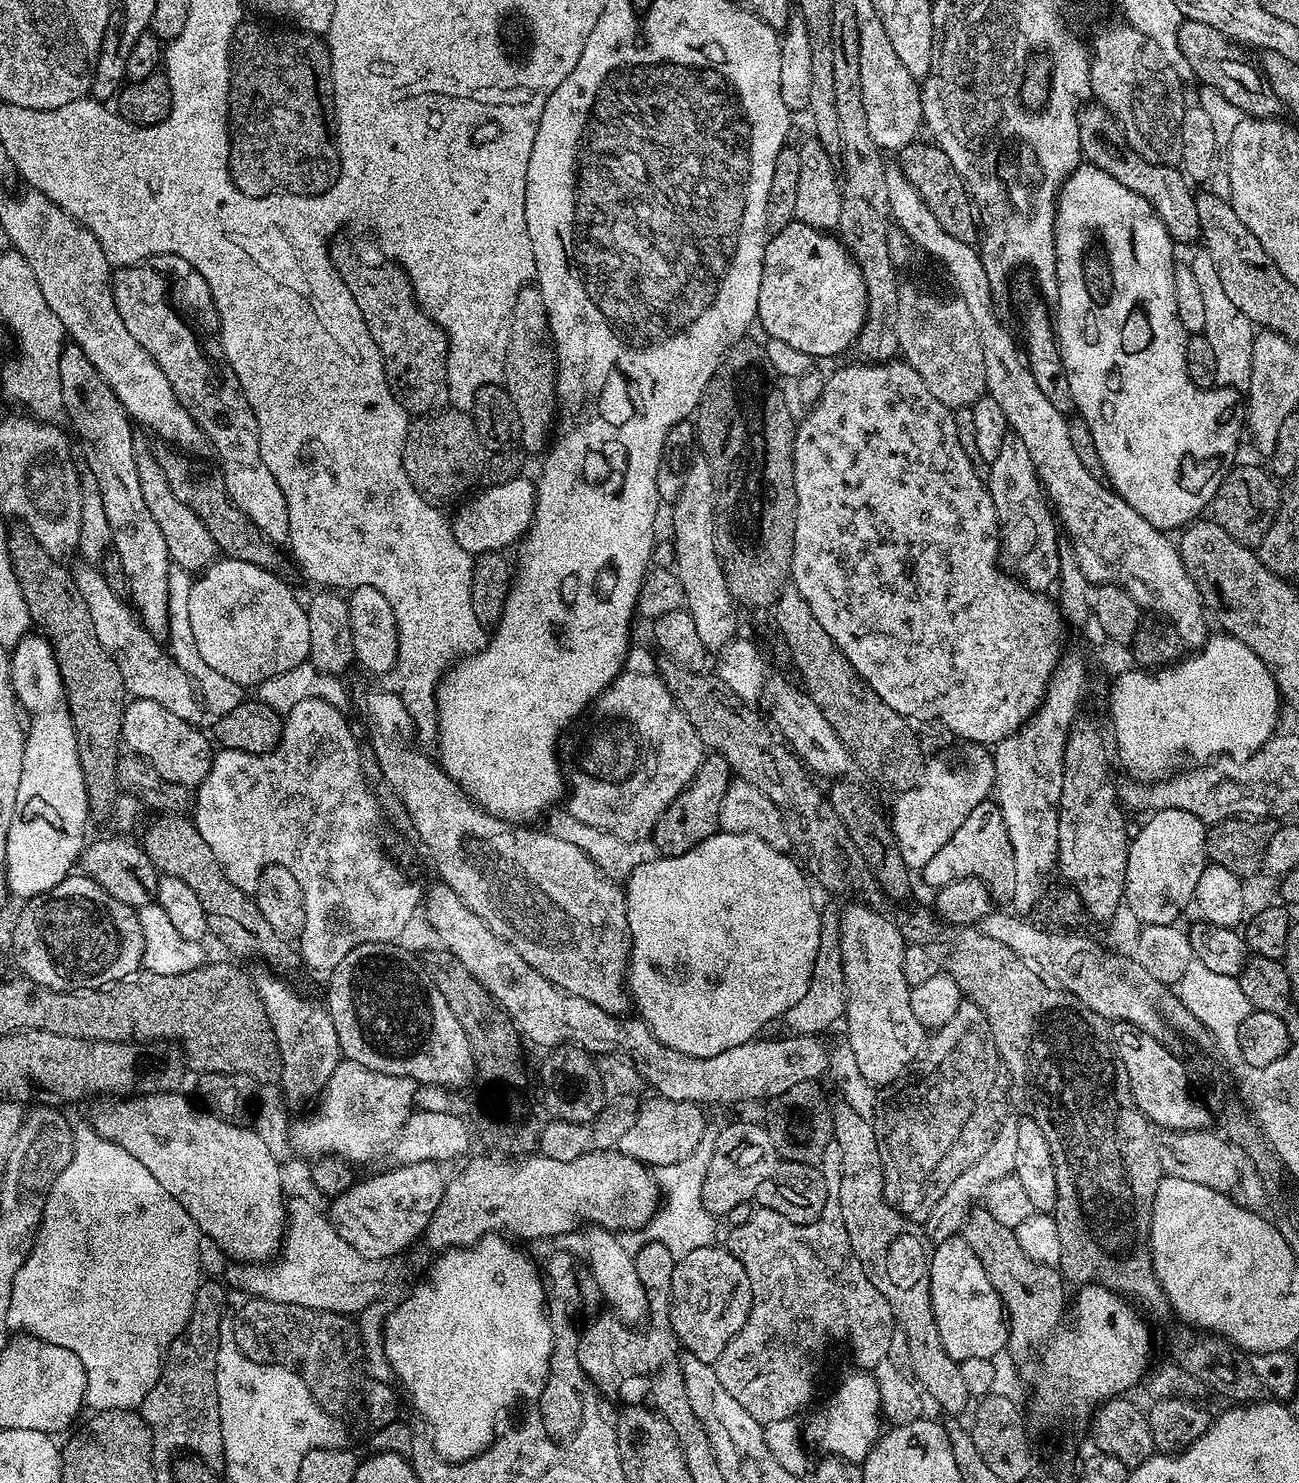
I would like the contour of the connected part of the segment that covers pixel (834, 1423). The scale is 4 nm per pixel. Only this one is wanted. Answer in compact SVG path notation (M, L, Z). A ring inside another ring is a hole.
M864 1370L855 1371L837 1386L836 1393L828 1400L828 1405L813 1418L812 1428L816 1431L816 1440L820 1443L821 1453L862 1462L868 1457L868 1452L881 1435L882 1413L874 1376Z

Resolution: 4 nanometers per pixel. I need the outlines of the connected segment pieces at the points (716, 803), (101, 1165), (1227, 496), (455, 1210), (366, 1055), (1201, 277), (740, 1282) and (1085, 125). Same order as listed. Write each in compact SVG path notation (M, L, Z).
M715 754L705 755L688 787L678 794L678 798L674 798L670 806L666 806L662 818L658 818L654 826L650 838L656 844L657 853L662 856L681 856L704 840L711 840L720 827L718 810L722 806L722 798L726 798L729 783L730 769L726 758Z
M122 1145L84 1146L84 1150L74 1150L72 1164L68 1170L58 1176L51 1191L48 1192L44 1206L44 1216L40 1219L40 1227L36 1229L36 1240L32 1243L32 1251L28 1253L26 1262L18 1270L12 1283L12 1297L8 1311L8 1327L16 1332L23 1332L38 1339L62 1346L77 1354L85 1368L87 1384L85 1403L91 1411L131 1411L137 1409L145 1400L146 1394L158 1380L164 1365L164 1356L173 1344L174 1338L188 1325L193 1312L194 1298L202 1279L200 1273L200 1227L186 1214L186 1210L166 1190L162 1190L158 1178L134 1158Z
M1239 464L1225 471L1222 486L1218 486L1216 497L1211 502L1210 516L1222 526L1222 530L1226 530L1226 534L1230 534L1230 538L1255 549L1262 538L1266 538L1266 530L1270 530L1276 521L1282 488L1271 471L1264 469L1263 472L1256 464Z
M609 1150L606 1152L591 1152L590 1154L582 1154L582 1158L574 1158L570 1162L558 1162L554 1158L546 1158L539 1154L525 1154L519 1158L505 1158L499 1154L483 1154L484 1156L476 1156L456 1177L449 1179L444 1186L442 1194L442 1202L438 1202L438 1210L434 1210L434 1214L430 1218L427 1228L424 1229L423 1239L428 1240L428 1244L435 1250L447 1250L450 1248L470 1248L473 1244L479 1242L482 1237L489 1234L507 1234L509 1237L522 1240L536 1240L539 1236L560 1236L563 1232L572 1232L579 1226L580 1220L585 1220L585 1225L595 1226L598 1228L607 1228L610 1232L624 1234L627 1228L639 1230L645 1224L652 1221L652 1217L656 1215L661 1203L662 1193L656 1183L656 1177L650 1171L649 1165L630 1158L626 1154L622 1154L619 1150Z
M366 942L328 973L328 1000L326 1007L338 1030L340 1055L353 1060L366 1070L391 1076L408 1076L417 1085L433 1084L436 1088L464 1088L474 1080L472 1047L462 1030L462 1022L446 1006L446 998L436 989L435 983L423 980L416 972L404 973L404 964L396 960L402 948L396 942Z
M1203 250L1197 251L1196 257L1190 260L1194 270L1194 279L1198 281L1198 286L1202 286L1202 299L1206 310L1206 326L1202 335L1209 340L1211 349L1214 350L1215 365L1217 366L1216 384L1233 384L1240 390L1247 389L1250 382L1250 366L1252 365L1252 337L1254 335L1254 325L1234 302L1230 302L1226 290L1218 278L1218 269L1214 267L1214 258Z
M709 1246L690 1250L690 1254L679 1257L674 1266L674 1278L672 1279L671 1304L669 1306L669 1318L673 1332L684 1352L692 1352L702 1362L715 1365L716 1359L726 1350L726 1346L742 1330L746 1318L752 1309L752 1291L750 1290L750 1278L746 1278L746 1266L734 1258L727 1247Z
M1092 102L1089 108L1081 107L1078 115L1080 117L1078 138L1083 159L1098 170L1106 170L1106 174L1110 174L1114 182L1122 182L1126 190L1134 190L1134 194L1146 198L1146 202L1150 202L1158 218L1162 218L1173 241L1199 241L1198 206L1193 189L1188 189L1189 181L1183 171L1179 167L1158 166L1154 162L1143 160L1126 142L1124 133L1120 131L1120 125L1103 104Z

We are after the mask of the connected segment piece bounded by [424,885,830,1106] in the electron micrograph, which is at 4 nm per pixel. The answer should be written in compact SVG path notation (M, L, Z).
M431 885L424 898L424 913L431 926L437 932L439 943L449 955L457 957L462 966L470 971L478 981L495 998L505 1013L511 1018L521 1037L550 1050L565 1044L573 1044L593 1055L621 1055L632 1059L632 1065L642 1074L645 1083L657 1095L662 1095L670 1101L690 1101L692 1104L709 1106L708 1104L744 1104L747 1100L767 1102L778 1094L790 1090L790 1086L798 1086L798 1082L819 1081L828 1069L829 1049L819 1035L798 1036L784 1034L781 1040L759 1040L753 1038L744 1040L742 1046L722 1048L713 1056L696 1056L682 1054L680 1049L668 1047L656 1038L655 1033L639 1017L612 1016L601 1007L587 1002L584 998L571 996L553 986L548 979L543 978L538 970L528 962L500 935L494 934L482 918L466 907L452 890L435 890Z

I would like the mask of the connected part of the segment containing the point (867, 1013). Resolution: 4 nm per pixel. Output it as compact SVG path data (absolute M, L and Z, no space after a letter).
M855 903L840 913L842 970L846 986L843 1023L848 1024L846 1043L854 1050L862 1078L874 1086L891 1085L915 1065L924 1050L926 1029L910 1010L910 985L902 974L906 941L897 921L887 920L880 910L867 903Z

